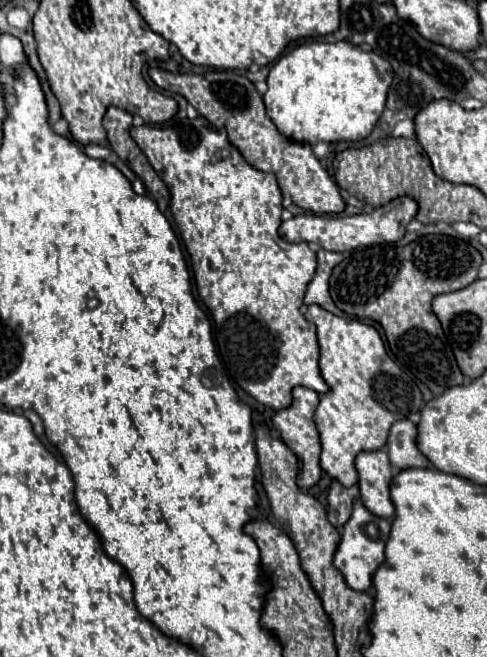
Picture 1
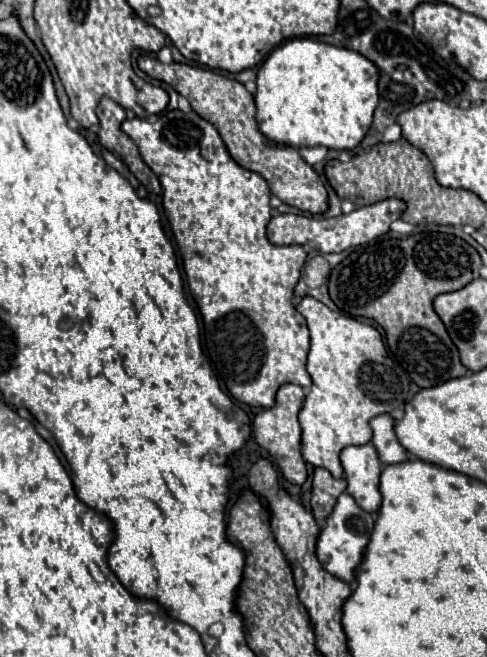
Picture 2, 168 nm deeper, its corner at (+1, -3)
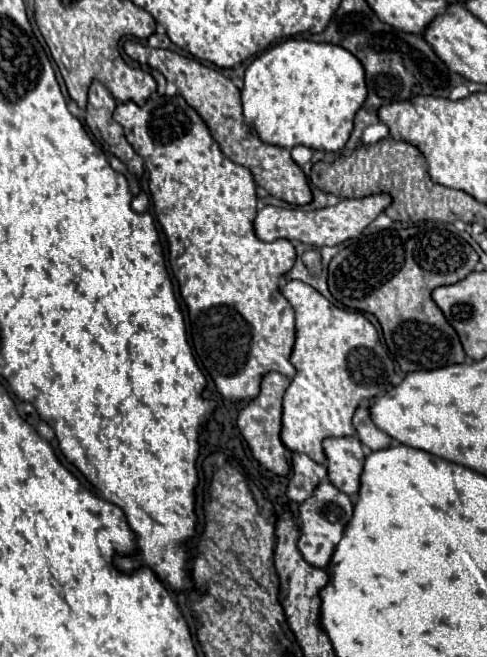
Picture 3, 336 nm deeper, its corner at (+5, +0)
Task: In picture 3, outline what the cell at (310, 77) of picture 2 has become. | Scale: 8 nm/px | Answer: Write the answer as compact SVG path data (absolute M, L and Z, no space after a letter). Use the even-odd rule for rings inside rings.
M285 39L273 45L269 51L261 53L245 69L245 85L241 89L245 123L259 135L261 141L293 149L295 145L305 145L319 151L339 151L349 141L353 131L353 121L357 111L367 99L365 69L347 49L329 43L315 43L307 39Z

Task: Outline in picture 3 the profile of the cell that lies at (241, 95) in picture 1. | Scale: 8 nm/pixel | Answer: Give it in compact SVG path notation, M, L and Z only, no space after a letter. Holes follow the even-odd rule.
M127 41L125 51L131 55L131 59L149 65L151 69L159 69L167 81L175 83L181 97L201 115L201 119L207 123L211 135L217 135L217 143L221 147L221 151L237 165L247 167L257 185L263 187L269 195L287 201L291 205L307 205L313 201L309 183L305 173L301 171L301 167L293 161L291 153L283 147L277 145L269 145L263 143L257 133L243 121L243 107L241 107L241 93L239 89L233 85L233 81L225 75L221 75L219 71L173 51L167 49L153 49L147 45L139 45L139 43L131 43Z

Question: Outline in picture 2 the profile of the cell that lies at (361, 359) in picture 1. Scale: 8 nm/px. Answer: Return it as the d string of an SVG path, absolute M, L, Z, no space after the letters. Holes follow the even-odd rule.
M313 296L301 298L297 310L305 316L309 332L311 332L311 348L307 354L307 372L313 380L309 392L305 394L303 406L299 410L299 426L301 426L301 454L305 462L311 466L321 466L331 472L333 478L343 476L343 468L339 462L339 452L351 444L367 444L371 440L369 420L379 414L389 414L393 408L403 408L409 394L409 376L403 368L399 368L385 350L381 334L365 322L359 322L341 312L329 310L325 304L315 300Z

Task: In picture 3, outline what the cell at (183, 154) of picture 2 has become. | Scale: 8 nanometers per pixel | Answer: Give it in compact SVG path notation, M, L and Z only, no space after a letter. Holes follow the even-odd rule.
M175 95L175 97L151 97L143 107L137 107L133 101L129 103L119 103L117 109L115 109L115 115L113 119L125 129L125 137L127 141L133 145L133 149L143 157L145 161L145 169L149 171L149 191L151 191L151 197L153 197L153 203L155 203L155 215L167 235L167 241L169 241L169 263L171 263L171 269L179 281L179 291L181 291L181 297L183 301L187 303L187 309L189 309L189 321L191 321L191 339L193 339L193 347L203 363L203 367L207 369L207 373L211 375L211 379L215 381L215 387L217 391L225 397L225 399L231 399L231 401L253 401L257 395L259 395L259 389L261 389L261 379L271 373L271 371L277 371L281 375L287 375L287 377L293 377L295 375L295 367L291 365L289 357L291 357L291 351L293 351L293 345L295 345L295 337L297 337L297 329L295 329L295 311L293 307L289 305L289 301L283 297L281 289L279 289L279 277L283 277L295 263L295 247L291 241L287 239L277 239L273 243L265 243L261 241L255 231L253 231L253 221L255 221L255 215L257 215L257 185L255 185L255 179L253 179L253 173L245 167L239 167L235 163L231 163L229 159L225 159L225 155L221 153L219 145L215 143L215 139L211 137L209 133L209 127L203 123L203 119L197 115L197 111L193 107L187 105L187 101L181 97L181 95Z

